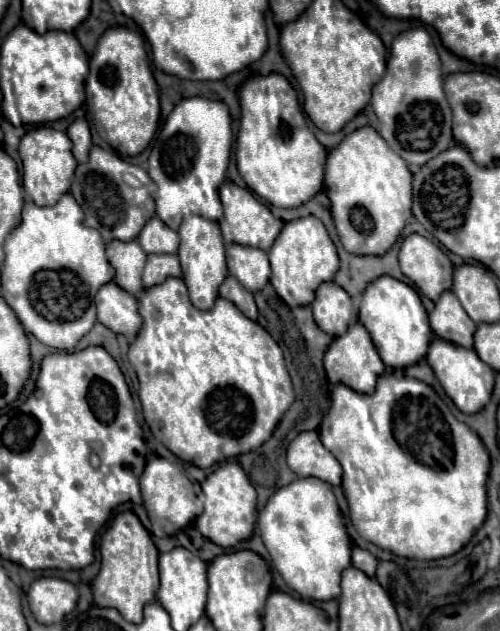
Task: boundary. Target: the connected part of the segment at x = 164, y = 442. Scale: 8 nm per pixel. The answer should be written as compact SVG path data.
M167 278L163 284L157 284L155 288L149 288L143 292L143 296L139 298L139 314L143 316L143 328L139 330L135 342L129 346L129 362L133 366L133 370L137 372L139 378L138 396L143 406L143 414L145 414L145 422L149 424L152 439L149 440L151 449L163 458L169 459L169 453L175 454L185 463L195 464L199 468L209 468L215 463L223 463L227 458L234 459L239 454L251 452L255 448L259 448L265 440L269 440L271 432L275 430L275 426L279 424L279 420L283 418L283 414L289 410L289 406L295 402L295 392L293 392L293 384L285 366L285 358L283 352L279 348L279 344L269 336L269 332L265 328L261 328L257 322L249 320L247 316L243 316L233 302L225 300L225 298L217 298L213 310L197 310L187 296L187 288L183 284L181 278Z

